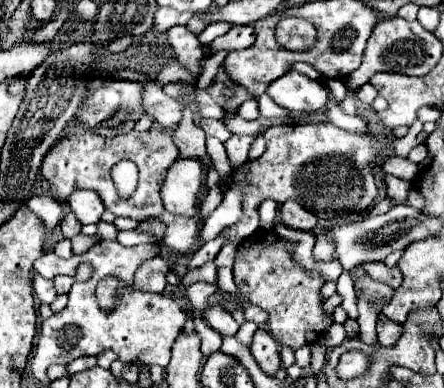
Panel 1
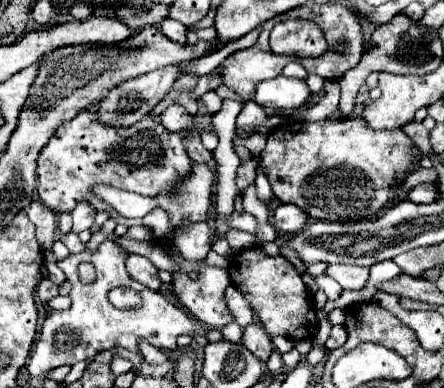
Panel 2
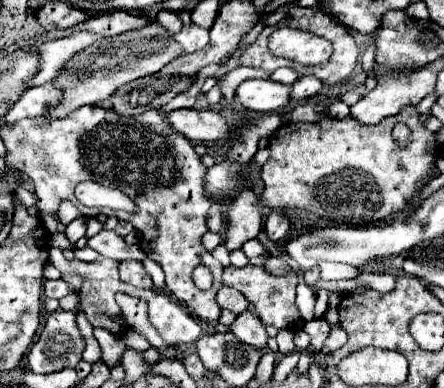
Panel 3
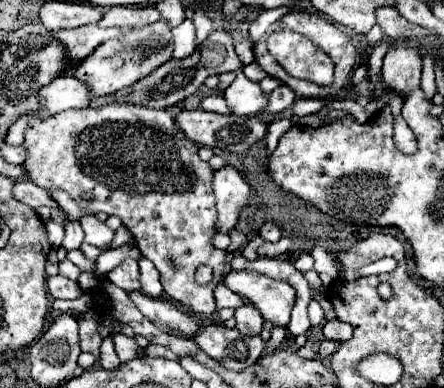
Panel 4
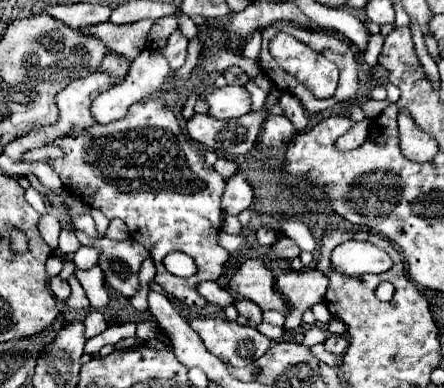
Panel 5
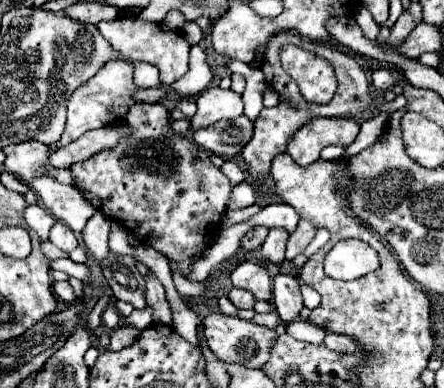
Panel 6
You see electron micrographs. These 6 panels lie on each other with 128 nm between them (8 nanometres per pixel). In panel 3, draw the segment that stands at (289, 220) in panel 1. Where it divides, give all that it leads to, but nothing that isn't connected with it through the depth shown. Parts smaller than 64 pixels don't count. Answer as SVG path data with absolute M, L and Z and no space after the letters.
M272 212L272 214L268 216L266 224L264 224L264 230L266 230L266 234L268 234L268 238L270 238L272 242L280 242L280 240L286 236L288 226L290 226L290 222L288 222L286 216Z

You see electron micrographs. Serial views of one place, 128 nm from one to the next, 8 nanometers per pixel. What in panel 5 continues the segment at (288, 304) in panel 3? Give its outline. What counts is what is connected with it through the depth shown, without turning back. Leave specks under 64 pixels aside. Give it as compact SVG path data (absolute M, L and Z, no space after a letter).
M260 259L246 260L230 278L230 288L236 288L242 298L256 302L262 310L280 310L282 314L288 314L284 298L276 292L274 274Z

